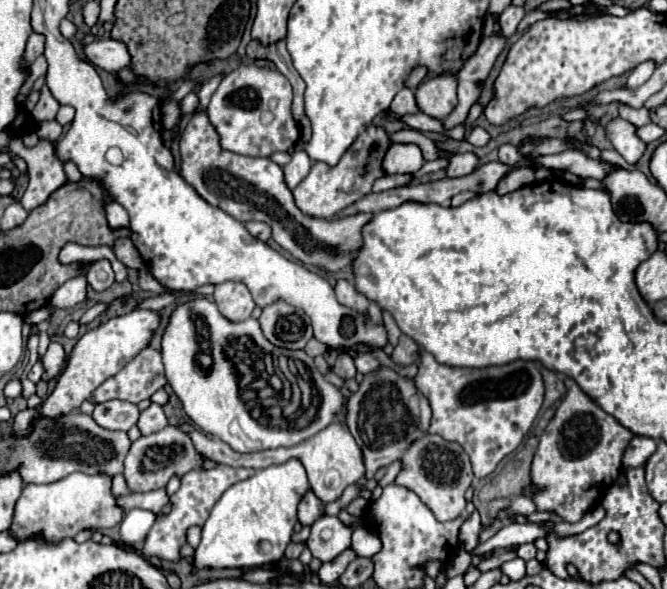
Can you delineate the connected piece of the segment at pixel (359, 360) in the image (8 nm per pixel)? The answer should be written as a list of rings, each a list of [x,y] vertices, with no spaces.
[[[358,354],[358,356],[354,356],[354,366],[360,374],[366,374],[366,372],[380,368],[380,362],[372,354]]]

